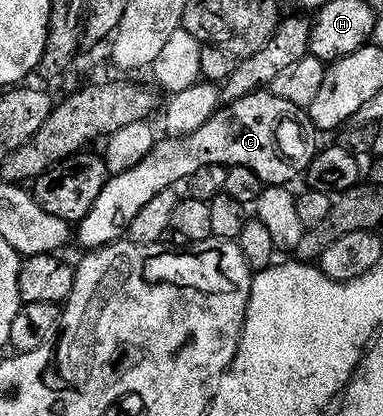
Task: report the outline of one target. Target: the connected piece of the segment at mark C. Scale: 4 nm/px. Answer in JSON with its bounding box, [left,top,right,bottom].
[75,90,319,250]

